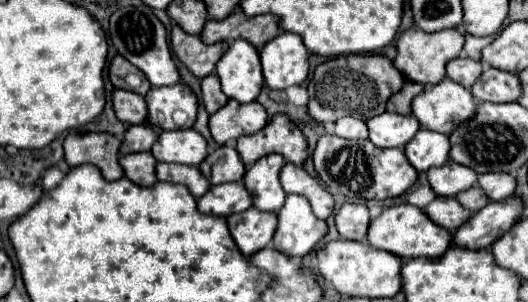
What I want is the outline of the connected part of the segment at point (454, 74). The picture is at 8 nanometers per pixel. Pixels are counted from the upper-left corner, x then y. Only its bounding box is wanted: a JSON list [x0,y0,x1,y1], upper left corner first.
[446,58,482,88]

